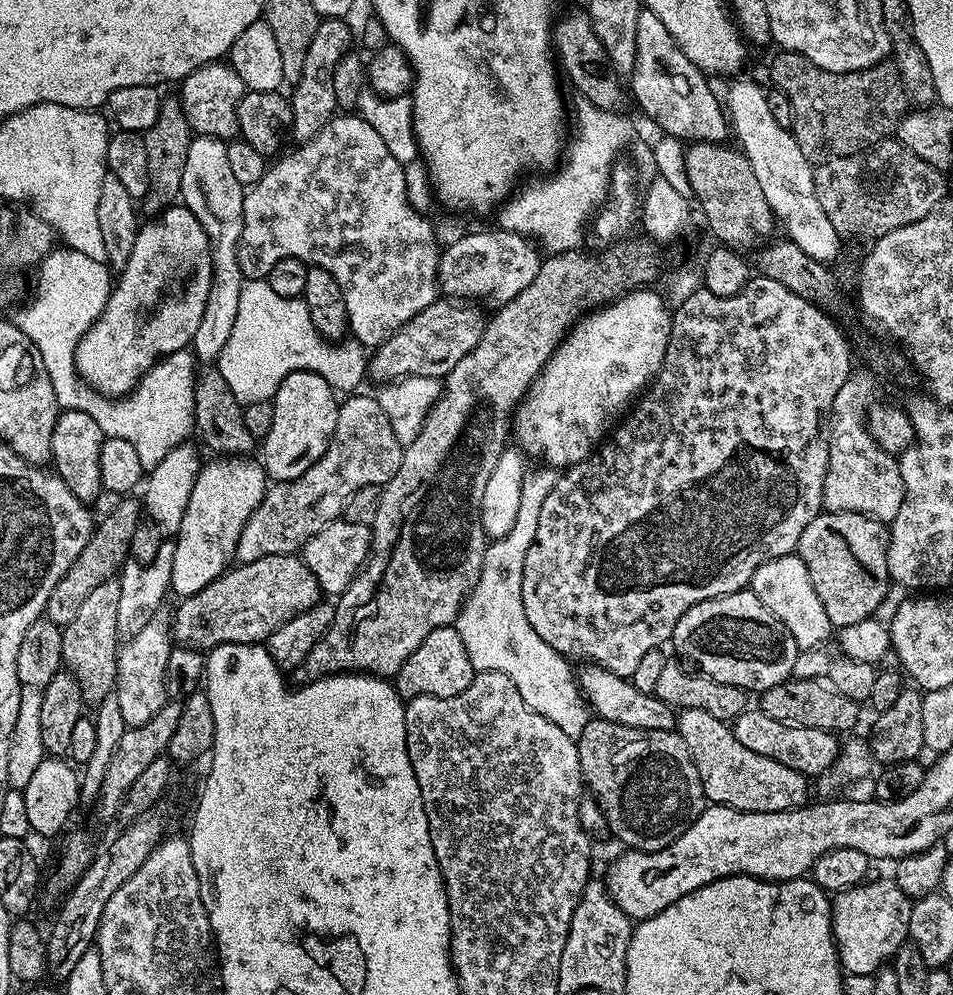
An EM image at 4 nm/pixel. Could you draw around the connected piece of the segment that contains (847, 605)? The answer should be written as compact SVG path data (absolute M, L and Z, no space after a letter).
M853 511L821 513L804 525L798 555L833 629L839 630L867 619L890 585L886 528L881 521Z

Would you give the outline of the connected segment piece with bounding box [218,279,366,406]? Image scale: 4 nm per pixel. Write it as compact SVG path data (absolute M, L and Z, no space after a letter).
M245 279L241 283L238 294L238 312L234 314L234 328L230 330L230 336L226 338L226 346L218 357L218 370L222 378L226 380L226 386L230 386L234 398L242 406L257 404L263 400L271 401L272 397L276 395L278 386L292 372L313 372L326 378L326 382L334 390L348 394L359 389L356 387L359 386L360 379L365 379L366 352L352 338L348 338L341 348L334 347L338 346L329 343L316 329L316 324L312 320L312 309L303 299L291 300L274 294L274 290L270 290L267 279Z

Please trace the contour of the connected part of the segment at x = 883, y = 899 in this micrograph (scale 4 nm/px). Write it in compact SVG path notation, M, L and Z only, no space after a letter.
M890 878L890 880L872 880L869 879L867 882L861 882L854 888L846 888L842 892L837 892L831 897L830 907L832 910L832 939L836 941L836 955L839 959L841 969L845 973L853 972L856 976L868 976L871 977L873 973L877 971L885 963L884 960L887 956L892 956L900 948L900 943L905 943L906 933L908 931L908 913L910 911L910 900L909 897L905 895L904 890L901 885L897 883L895 879Z

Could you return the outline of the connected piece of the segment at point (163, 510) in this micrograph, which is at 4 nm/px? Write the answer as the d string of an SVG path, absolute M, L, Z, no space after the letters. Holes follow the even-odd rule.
M185 442L178 445L162 462L156 464L155 468L147 473L143 481L142 489L142 512L145 517L152 519L152 525L148 532L137 531L131 546L131 555L137 556L142 563L148 564L160 552L160 540L175 537L182 522L187 502L190 498L191 488L195 484L196 476L202 467L202 459L191 448L191 443ZM148 480L148 481L147 481Z

